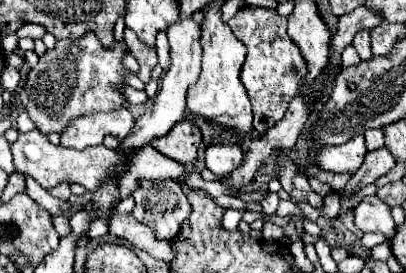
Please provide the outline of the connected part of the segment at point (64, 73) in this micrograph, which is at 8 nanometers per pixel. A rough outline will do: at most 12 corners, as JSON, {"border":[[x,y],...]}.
{"border":[[57,40],[17,96],[35,128],[115,112],[125,40]]}

